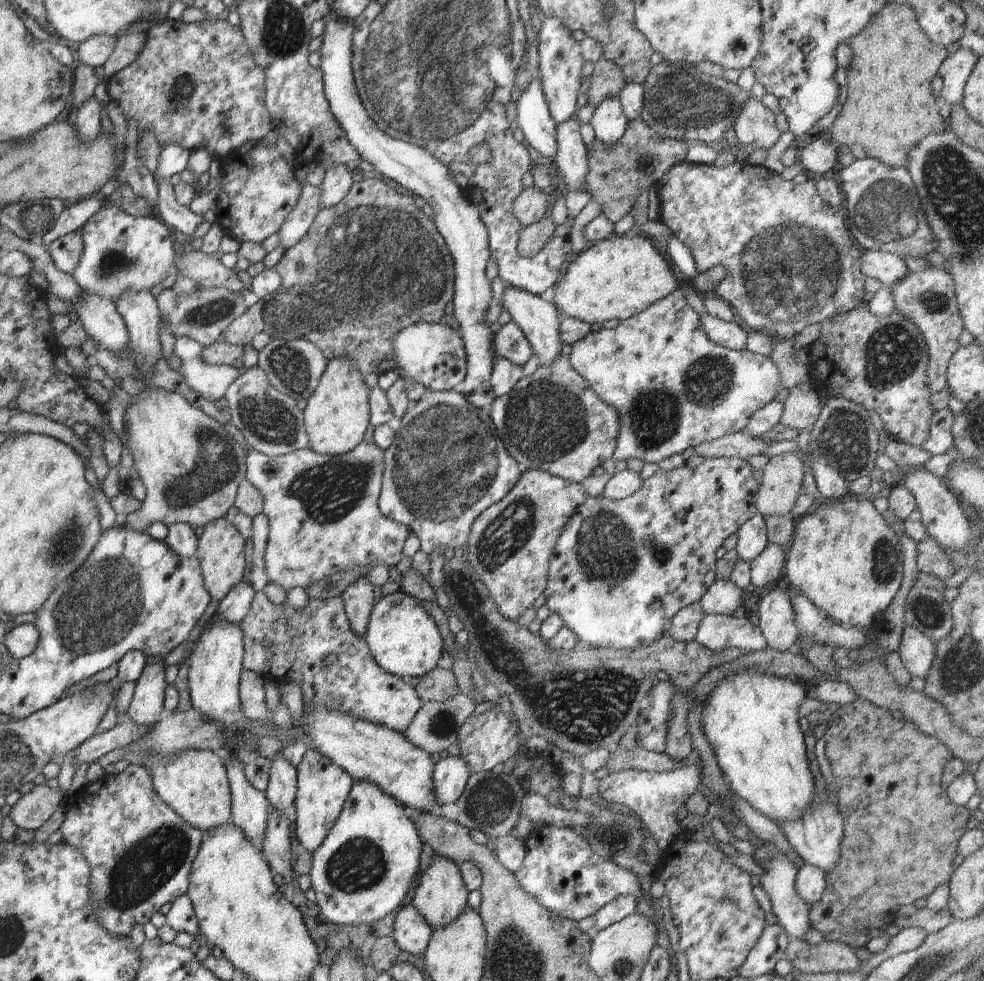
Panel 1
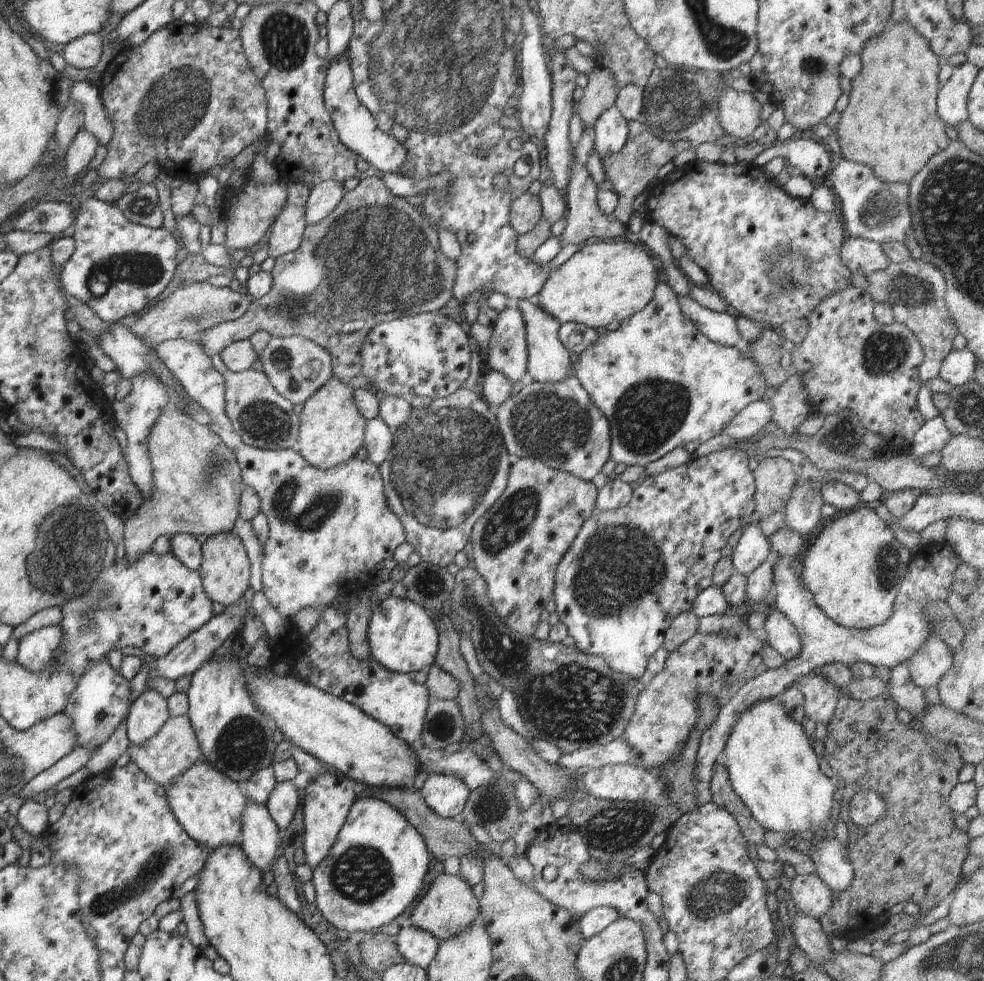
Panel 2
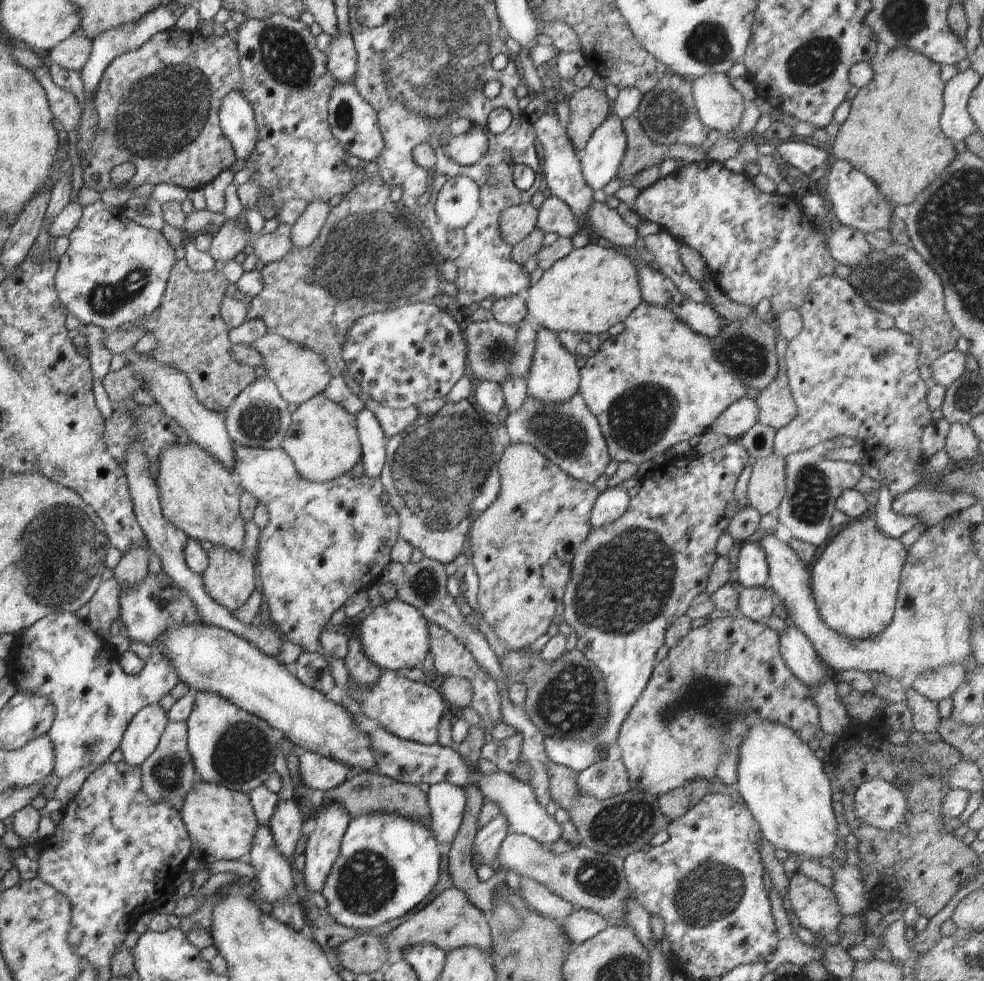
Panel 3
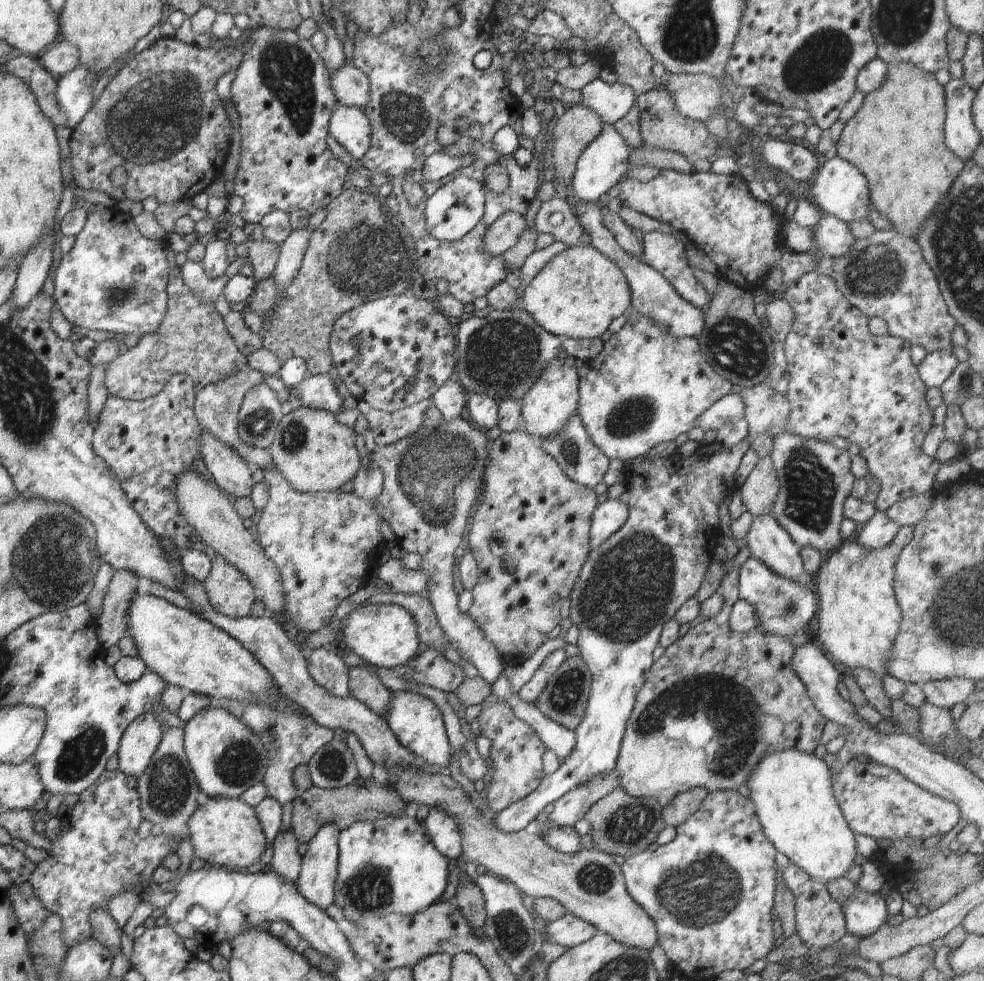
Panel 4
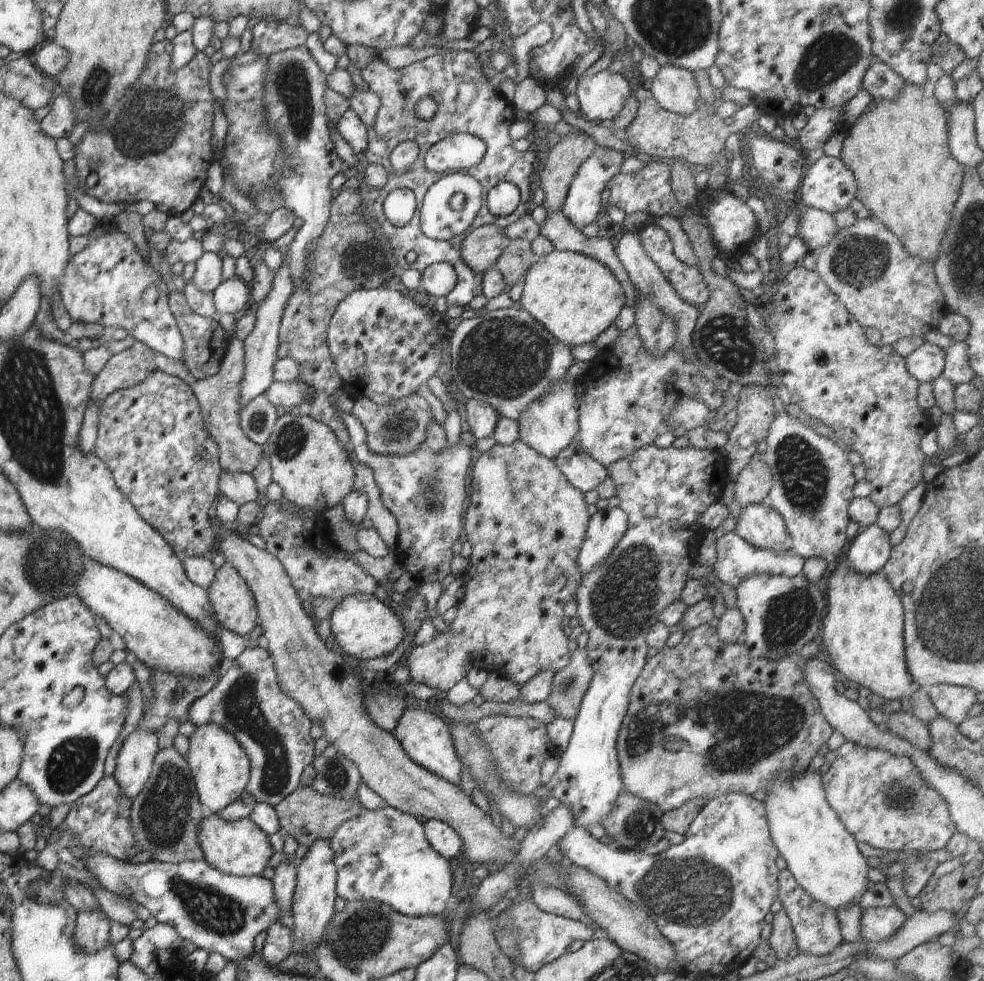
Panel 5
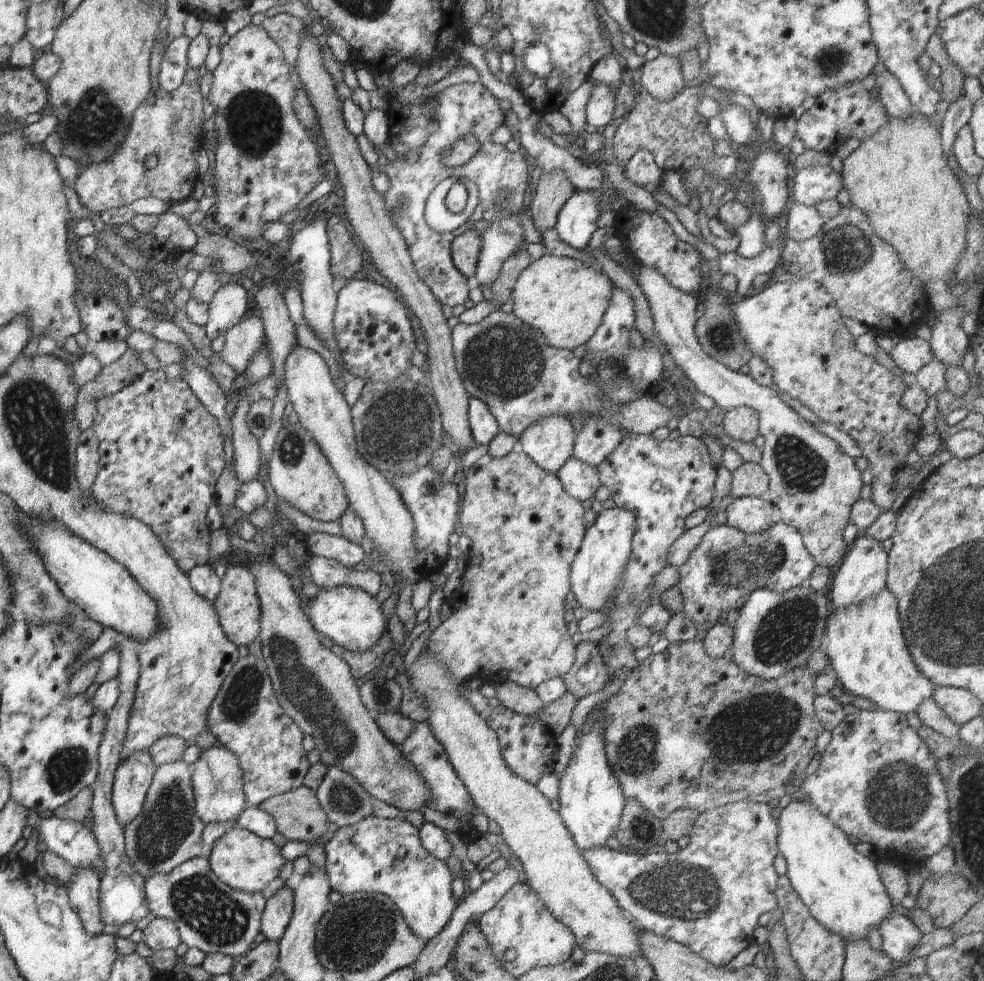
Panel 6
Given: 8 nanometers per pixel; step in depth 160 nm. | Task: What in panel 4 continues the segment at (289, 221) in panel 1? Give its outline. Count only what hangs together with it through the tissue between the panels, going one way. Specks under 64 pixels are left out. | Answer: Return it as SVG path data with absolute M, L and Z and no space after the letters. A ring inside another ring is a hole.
M250 238L246 241L246 246L249 250L247 257L254 267L254 280L258 282L272 276L279 259L281 245L266 238L262 240Z

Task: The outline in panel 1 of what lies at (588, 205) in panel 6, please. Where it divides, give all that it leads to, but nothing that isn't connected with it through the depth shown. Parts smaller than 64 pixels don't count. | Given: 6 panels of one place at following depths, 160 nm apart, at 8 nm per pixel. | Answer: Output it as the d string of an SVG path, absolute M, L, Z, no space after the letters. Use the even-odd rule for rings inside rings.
M614 97L604 99L596 106L590 122L596 139L606 142L606 144L614 144L622 138L628 121L621 102Z

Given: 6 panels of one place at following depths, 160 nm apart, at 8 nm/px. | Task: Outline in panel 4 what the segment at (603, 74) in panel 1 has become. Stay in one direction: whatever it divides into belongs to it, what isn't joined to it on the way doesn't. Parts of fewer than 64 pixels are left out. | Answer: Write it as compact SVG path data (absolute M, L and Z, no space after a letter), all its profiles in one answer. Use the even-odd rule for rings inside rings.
M583 103L566 108L564 114L557 119L549 119L551 134L547 146L552 151L555 164L550 176L561 194L564 195L564 192L569 189L569 182L574 176L582 151L600 134L600 131L603 129L603 123L601 116L598 116L594 109L587 107Z

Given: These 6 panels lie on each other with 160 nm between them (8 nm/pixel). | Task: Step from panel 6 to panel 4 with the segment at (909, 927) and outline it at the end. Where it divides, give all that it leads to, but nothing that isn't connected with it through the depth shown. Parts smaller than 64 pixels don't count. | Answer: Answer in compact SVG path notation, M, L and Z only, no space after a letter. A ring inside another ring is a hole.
M857 885L841 906L847 930L858 937L874 934L888 921L886 899L880 892L869 893Z

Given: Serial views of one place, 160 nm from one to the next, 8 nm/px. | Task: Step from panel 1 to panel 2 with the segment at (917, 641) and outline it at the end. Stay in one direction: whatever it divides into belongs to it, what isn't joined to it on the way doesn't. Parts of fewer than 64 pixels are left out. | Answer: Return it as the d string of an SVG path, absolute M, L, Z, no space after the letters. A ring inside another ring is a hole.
M932 635L906 663L913 683L926 690L937 686L938 681L950 670L953 651L939 636Z

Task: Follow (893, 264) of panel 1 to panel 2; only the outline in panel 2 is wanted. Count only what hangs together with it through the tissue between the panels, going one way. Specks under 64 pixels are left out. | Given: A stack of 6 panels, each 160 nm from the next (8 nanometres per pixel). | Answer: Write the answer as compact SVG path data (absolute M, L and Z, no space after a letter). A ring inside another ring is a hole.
M848 235L840 249L840 258L848 270L865 276L886 270L891 263L888 255L878 243Z

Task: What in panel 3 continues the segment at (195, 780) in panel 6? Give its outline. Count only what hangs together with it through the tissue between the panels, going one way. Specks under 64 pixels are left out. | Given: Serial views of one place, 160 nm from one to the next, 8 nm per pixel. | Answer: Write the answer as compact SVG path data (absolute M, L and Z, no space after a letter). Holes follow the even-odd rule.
M196 691L192 695L194 706L187 720L187 747L201 780L247 795L257 786L264 785L274 772L278 741L284 737L283 732L242 710L221 694Z

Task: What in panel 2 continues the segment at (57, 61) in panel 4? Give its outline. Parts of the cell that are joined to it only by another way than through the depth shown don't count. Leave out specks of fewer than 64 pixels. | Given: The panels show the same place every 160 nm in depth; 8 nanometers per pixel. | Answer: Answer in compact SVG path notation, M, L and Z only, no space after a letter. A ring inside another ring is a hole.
M88 33L69 42L61 53L65 62L76 68L94 68L102 58L102 34Z

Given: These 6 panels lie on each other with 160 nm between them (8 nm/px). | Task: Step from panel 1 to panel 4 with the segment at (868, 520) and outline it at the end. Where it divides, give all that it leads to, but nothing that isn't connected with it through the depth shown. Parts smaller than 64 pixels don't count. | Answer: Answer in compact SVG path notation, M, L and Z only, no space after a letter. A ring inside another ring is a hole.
M911 526L900 527L895 539L880 550L861 547L855 535L847 538L826 556L818 569L817 582L810 583L817 596L818 635L815 640L849 670L868 669L881 680L888 675L887 660L891 657L891 646L898 636L902 620L894 590L895 562L902 549L912 540L913 530Z

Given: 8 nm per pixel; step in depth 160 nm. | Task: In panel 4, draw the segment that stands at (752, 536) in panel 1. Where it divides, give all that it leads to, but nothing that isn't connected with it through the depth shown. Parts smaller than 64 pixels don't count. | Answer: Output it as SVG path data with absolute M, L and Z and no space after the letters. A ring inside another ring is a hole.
M749 557L739 568L739 598L751 602L761 622L763 633L788 639L808 631L808 622L816 616L817 596L811 584L782 578L757 558Z

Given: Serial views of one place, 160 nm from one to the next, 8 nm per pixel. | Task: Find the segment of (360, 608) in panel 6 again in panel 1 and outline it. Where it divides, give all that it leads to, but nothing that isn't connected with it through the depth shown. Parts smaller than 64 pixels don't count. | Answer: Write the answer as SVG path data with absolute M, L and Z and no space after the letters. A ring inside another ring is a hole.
M402 590L384 595L375 602L363 638L378 666L399 677L420 678L443 664L444 641L434 619L418 599Z

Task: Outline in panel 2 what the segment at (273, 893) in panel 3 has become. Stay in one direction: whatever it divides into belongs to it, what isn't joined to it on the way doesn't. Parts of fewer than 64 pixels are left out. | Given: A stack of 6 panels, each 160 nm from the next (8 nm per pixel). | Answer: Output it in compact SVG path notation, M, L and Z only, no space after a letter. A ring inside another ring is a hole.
M248 798L241 814L240 847L249 861L260 870L271 869L280 854L279 828L270 816L269 810Z

